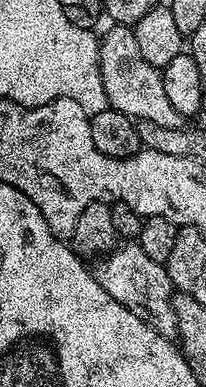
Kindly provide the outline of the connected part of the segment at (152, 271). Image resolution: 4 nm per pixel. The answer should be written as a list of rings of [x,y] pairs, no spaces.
[[[128,242],[117,246],[107,256],[97,259],[95,264],[94,275],[98,286],[102,286],[102,290],[106,290],[110,298],[114,298],[114,302],[122,302],[122,306],[126,306],[130,314],[142,318],[142,322],[146,322],[166,337],[172,338],[179,333],[176,311],[172,305],[174,289],[168,269],[147,256],[146,250],[142,250],[139,243]]]

